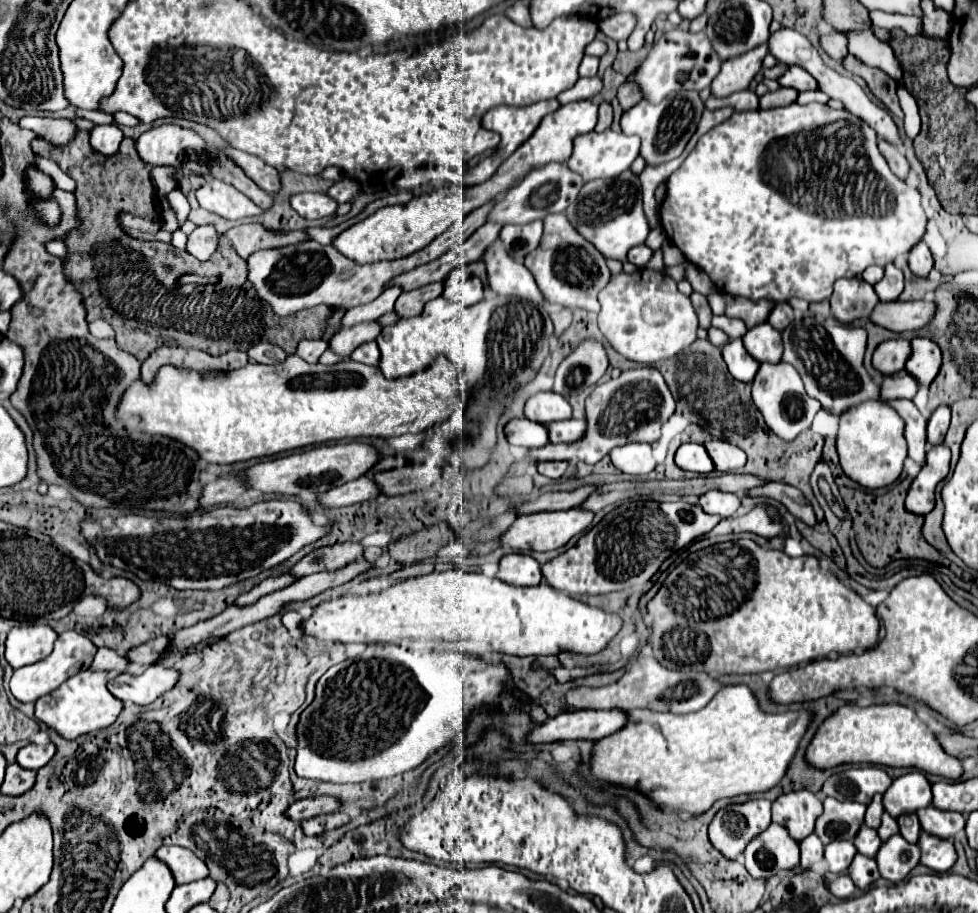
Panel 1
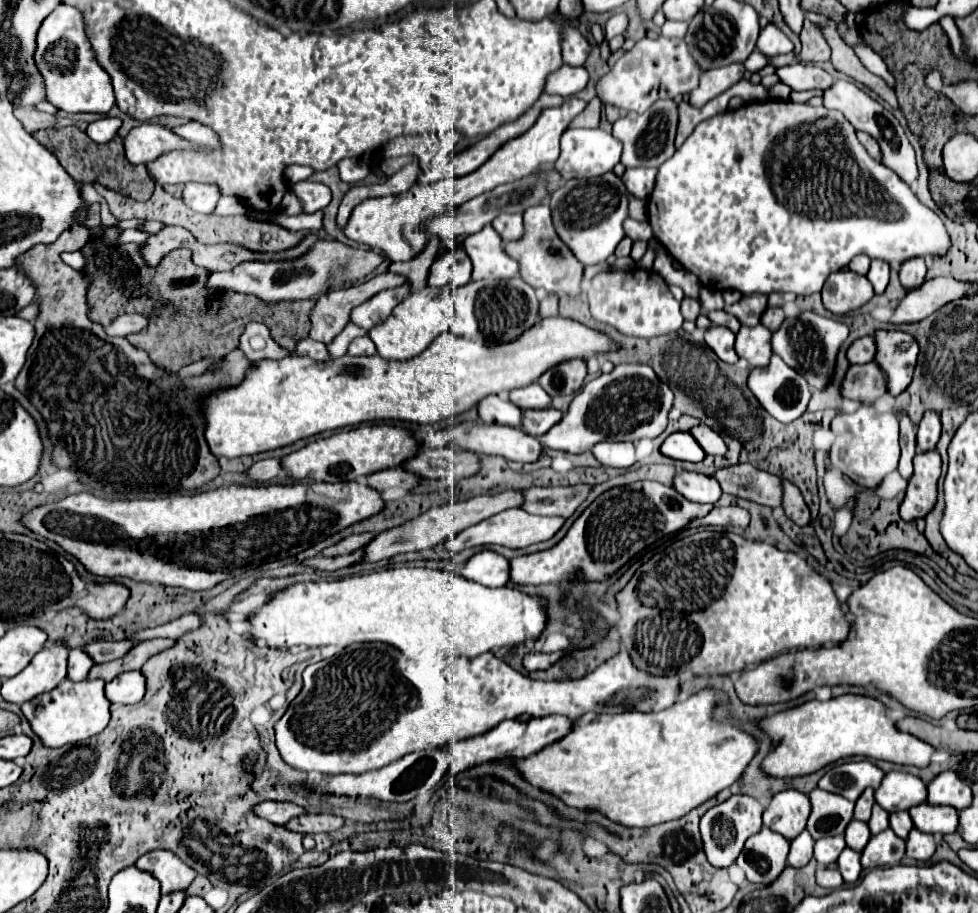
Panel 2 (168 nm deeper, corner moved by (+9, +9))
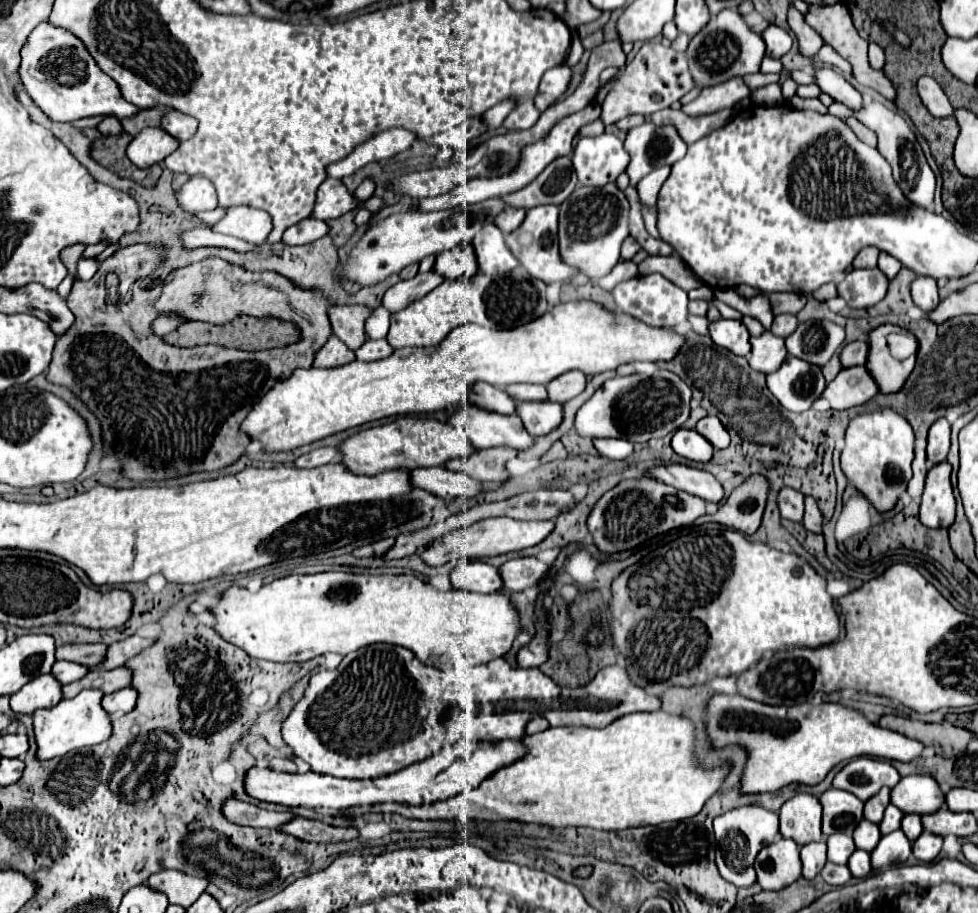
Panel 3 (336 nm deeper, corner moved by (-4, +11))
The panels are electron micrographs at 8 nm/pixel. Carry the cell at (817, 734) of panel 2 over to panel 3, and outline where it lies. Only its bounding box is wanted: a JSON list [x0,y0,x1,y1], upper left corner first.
[707,694,925,794]

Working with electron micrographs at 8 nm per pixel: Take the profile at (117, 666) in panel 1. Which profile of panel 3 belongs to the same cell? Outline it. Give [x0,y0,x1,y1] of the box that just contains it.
[53,662,89,684]

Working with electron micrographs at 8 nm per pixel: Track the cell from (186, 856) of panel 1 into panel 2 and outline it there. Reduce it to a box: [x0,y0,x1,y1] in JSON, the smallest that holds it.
[136,850,196,894]

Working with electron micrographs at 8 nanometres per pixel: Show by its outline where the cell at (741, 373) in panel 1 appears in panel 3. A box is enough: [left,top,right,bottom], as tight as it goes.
[709,320,751,356]

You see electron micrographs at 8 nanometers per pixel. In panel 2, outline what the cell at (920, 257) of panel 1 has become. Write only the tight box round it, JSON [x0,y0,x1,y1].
[900,258,926,292]

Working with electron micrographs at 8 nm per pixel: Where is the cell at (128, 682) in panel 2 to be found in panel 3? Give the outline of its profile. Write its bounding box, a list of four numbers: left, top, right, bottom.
[103,686,139,714]

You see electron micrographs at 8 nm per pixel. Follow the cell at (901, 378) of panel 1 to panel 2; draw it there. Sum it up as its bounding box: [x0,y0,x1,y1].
[840,362,886,404]

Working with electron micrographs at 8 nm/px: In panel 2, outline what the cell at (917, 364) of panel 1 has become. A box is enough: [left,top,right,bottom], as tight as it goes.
[874,330,918,396]

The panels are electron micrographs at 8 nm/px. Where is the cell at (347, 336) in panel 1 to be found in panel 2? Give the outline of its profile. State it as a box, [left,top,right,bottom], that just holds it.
[352,282,410,330]

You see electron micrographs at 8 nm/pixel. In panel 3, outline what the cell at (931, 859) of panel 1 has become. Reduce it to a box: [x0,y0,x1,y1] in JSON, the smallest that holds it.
[913,830,943,862]

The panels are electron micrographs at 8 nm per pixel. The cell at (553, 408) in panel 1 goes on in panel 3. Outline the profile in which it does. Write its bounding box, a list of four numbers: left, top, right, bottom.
[505,384,547,402]

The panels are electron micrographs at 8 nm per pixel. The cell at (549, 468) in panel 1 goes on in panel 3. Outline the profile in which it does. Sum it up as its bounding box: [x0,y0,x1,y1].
[451,404,535,450]

